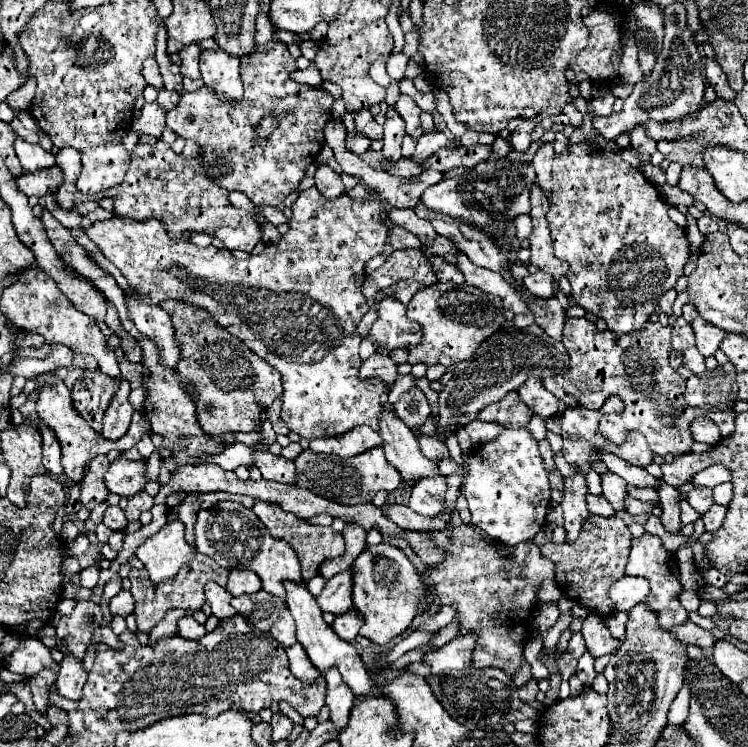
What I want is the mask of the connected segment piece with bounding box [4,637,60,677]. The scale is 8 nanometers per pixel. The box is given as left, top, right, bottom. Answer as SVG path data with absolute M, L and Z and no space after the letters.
M20 637L18 647L4 662L9 671L31 677L43 668L52 669L57 675L60 669L52 661L50 650L34 637Z

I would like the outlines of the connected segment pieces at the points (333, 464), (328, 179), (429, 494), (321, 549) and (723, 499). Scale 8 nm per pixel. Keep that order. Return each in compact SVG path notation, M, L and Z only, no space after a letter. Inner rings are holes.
M374 447L366 453L360 453L356 457L342 459L338 455L326 455L326 453L314 453L306 449L296 461L298 469L298 485L304 489L310 489L312 493L318 493L326 499L332 499L342 505L358 505L358 503L370 503L372 497L378 491L394 491L402 483L402 475L386 461L382 447Z
M320 165L316 169L314 179L316 179L316 187L320 189L320 193L324 197L328 197L328 199L334 199L334 197L338 197L338 195L342 195L346 191L344 185L342 185L340 175L336 171L332 171L328 165Z
M434 475L428 479L422 479L414 485L410 493L410 503L408 507L414 509L420 515L434 515L440 513L442 507L442 497L446 493L446 477L444 475Z
M254 501L254 513L266 525L266 529L270 531L272 537L284 539L288 545L292 545L292 549L296 551L296 555L300 559L304 581L310 581L312 577L316 577L320 573L320 565L326 559L338 557L338 555L344 553L344 537L338 535L338 533L334 533L330 527L314 527L314 525L308 525L304 519L294 517L290 513L284 513L282 509L278 509L278 505L266 505L264 501Z
M722 483L722 485L714 487L712 495L714 495L714 501L718 505L728 505L732 499L732 483Z

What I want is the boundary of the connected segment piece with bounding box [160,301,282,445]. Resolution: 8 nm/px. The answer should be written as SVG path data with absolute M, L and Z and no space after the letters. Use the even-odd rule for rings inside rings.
M164 301L160 305L170 317L172 325L176 329L176 337L182 345L182 353L186 355L186 365L178 365L178 375L182 379L188 379L196 385L198 393L198 419L202 429L210 435L224 437L226 445L234 445L234 433L250 433L260 431L260 413L266 411L276 397L282 395L282 377L280 373L270 367L266 361L262 361L254 351L250 351L242 341L238 341L234 335L230 335L226 329L222 329L216 321L212 321L210 313L194 307L194 305L182 305L180 301Z

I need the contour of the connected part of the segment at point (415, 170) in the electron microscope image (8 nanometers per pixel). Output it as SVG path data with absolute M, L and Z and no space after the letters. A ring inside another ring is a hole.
M402 157L400 161L398 161L398 165L390 165L388 161L386 161L386 171L391 175L398 175L401 177L412 177L420 175L420 163L416 163L416 161L412 161L410 157Z

